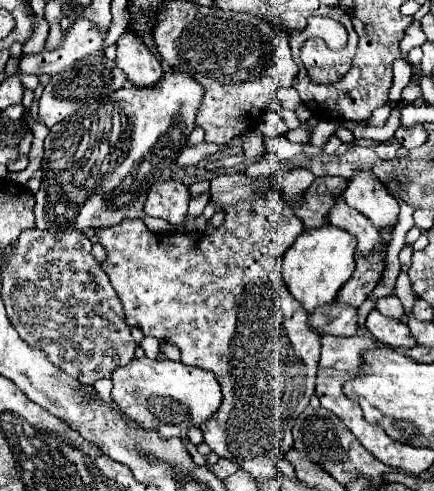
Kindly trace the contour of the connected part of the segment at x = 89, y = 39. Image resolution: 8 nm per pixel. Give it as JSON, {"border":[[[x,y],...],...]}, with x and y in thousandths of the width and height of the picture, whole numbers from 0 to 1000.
{"border":[[[177,33],[177,41],[159,53],[136,98],[118,106],[99,102],[90,110],[53,114],[44,143],[58,151],[136,151],[191,114],[224,110],[242,90],[242,73],[247,65],[224,57],[205,37]]]}

